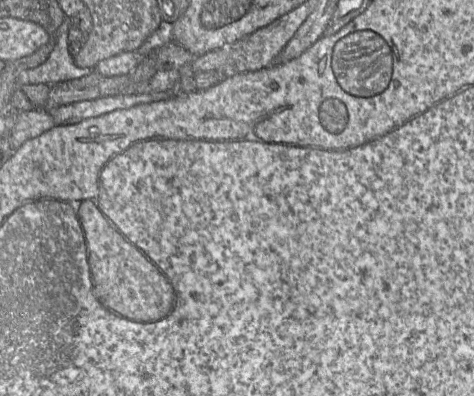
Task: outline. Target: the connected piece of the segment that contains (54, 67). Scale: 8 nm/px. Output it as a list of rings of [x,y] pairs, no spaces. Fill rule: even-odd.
[[[66,16],[54,33],[55,46],[48,59],[35,68],[21,72],[16,80],[16,85],[55,85],[81,78],[92,72],[93,68],[78,67],[75,58],[69,53],[67,37],[70,26],[71,19]]]

